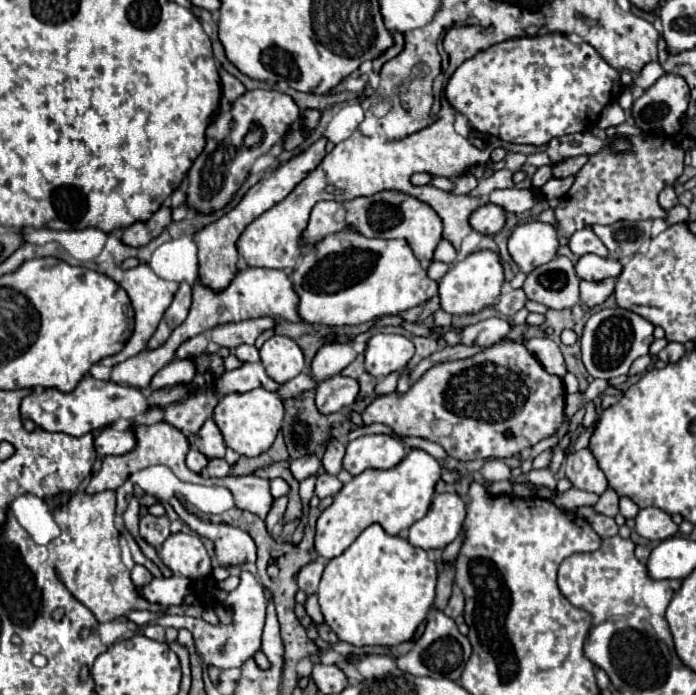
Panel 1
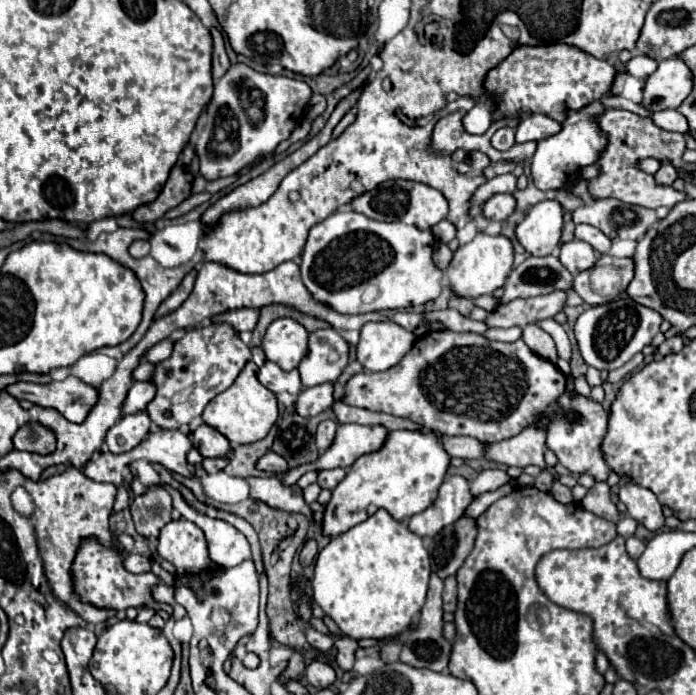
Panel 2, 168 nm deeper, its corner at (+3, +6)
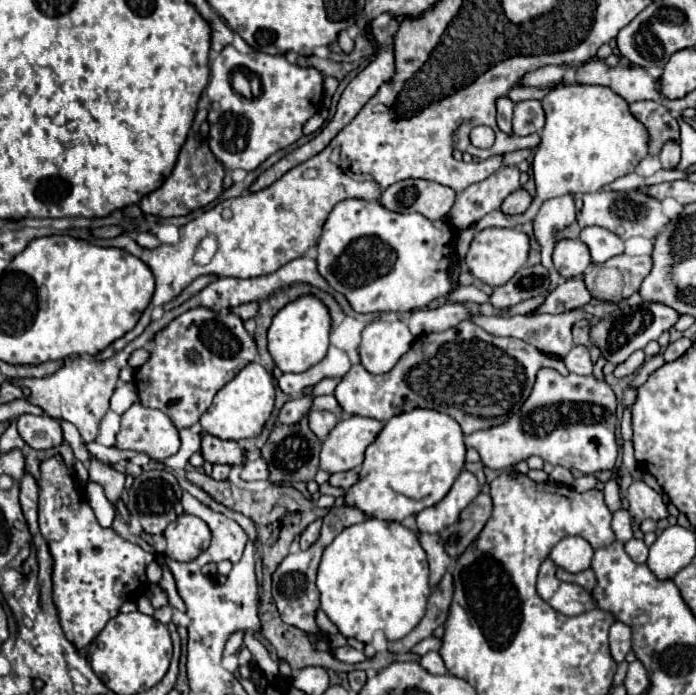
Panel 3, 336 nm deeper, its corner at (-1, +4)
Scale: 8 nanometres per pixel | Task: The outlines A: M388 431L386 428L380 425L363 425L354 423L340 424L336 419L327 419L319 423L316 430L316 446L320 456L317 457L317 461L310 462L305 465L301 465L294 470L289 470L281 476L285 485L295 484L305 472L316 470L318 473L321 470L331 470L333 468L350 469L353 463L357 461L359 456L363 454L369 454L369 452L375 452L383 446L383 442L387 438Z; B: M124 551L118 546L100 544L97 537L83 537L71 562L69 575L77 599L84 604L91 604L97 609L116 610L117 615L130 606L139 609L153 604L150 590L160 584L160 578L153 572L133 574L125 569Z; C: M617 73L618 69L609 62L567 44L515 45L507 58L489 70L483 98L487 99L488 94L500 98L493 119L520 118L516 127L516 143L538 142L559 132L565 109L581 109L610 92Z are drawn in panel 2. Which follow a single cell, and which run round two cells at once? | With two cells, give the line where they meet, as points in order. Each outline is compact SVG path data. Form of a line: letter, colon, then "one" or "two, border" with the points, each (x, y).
A: two, border (338, 423), (332, 442), (327, 449), (320, 453)
B: one
C: two, border (519, 117), (527, 113), (540, 112), (548, 117), (552, 117), (559, 123)

